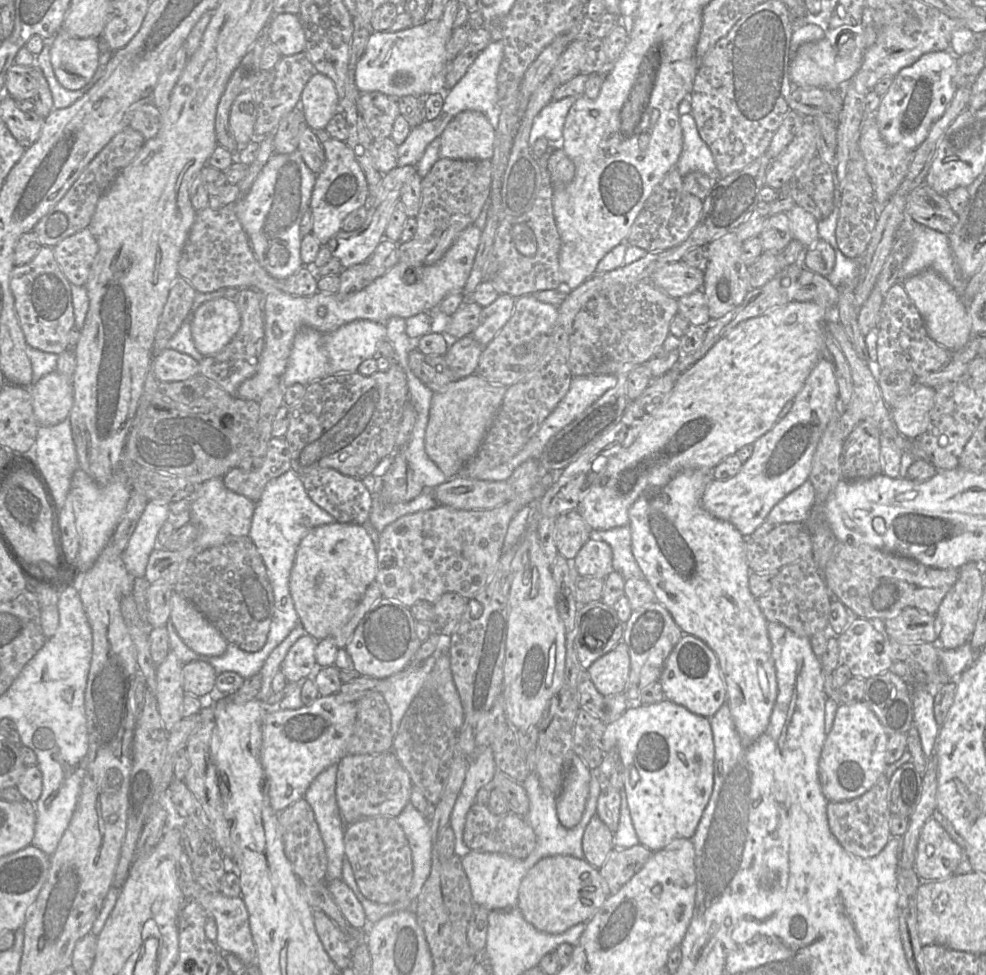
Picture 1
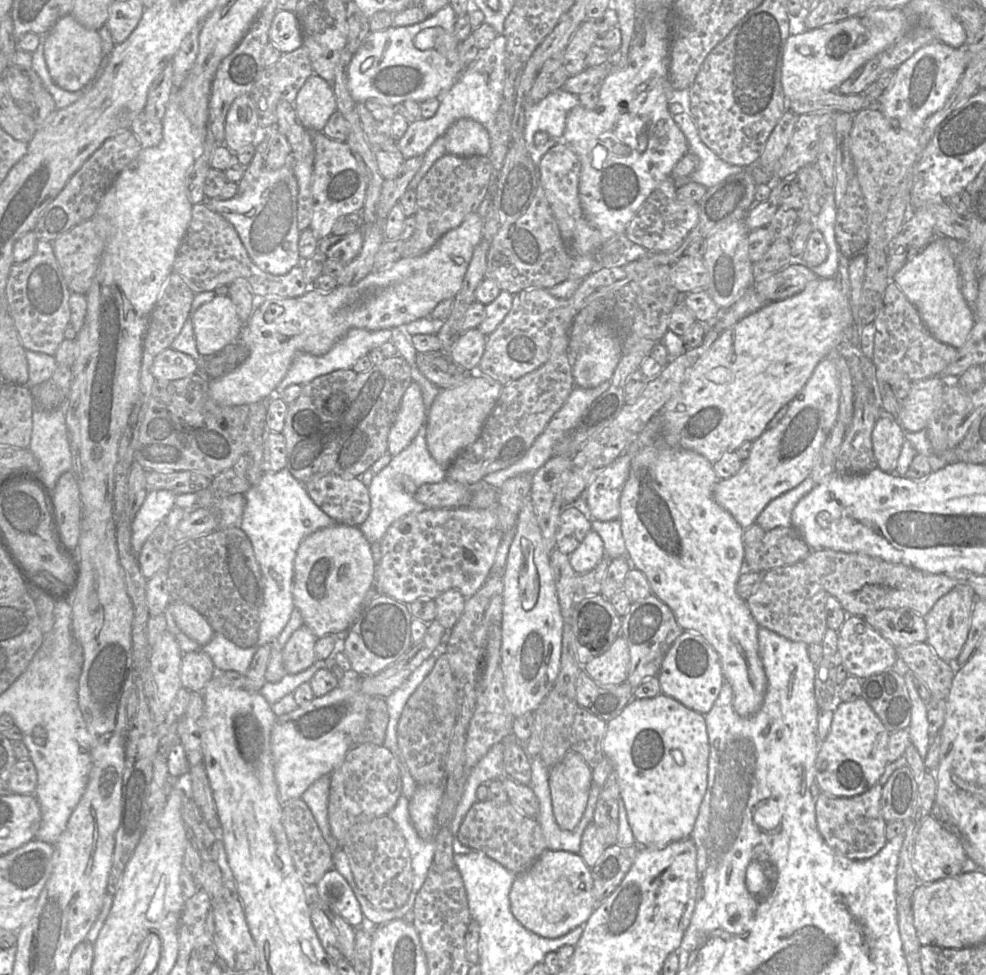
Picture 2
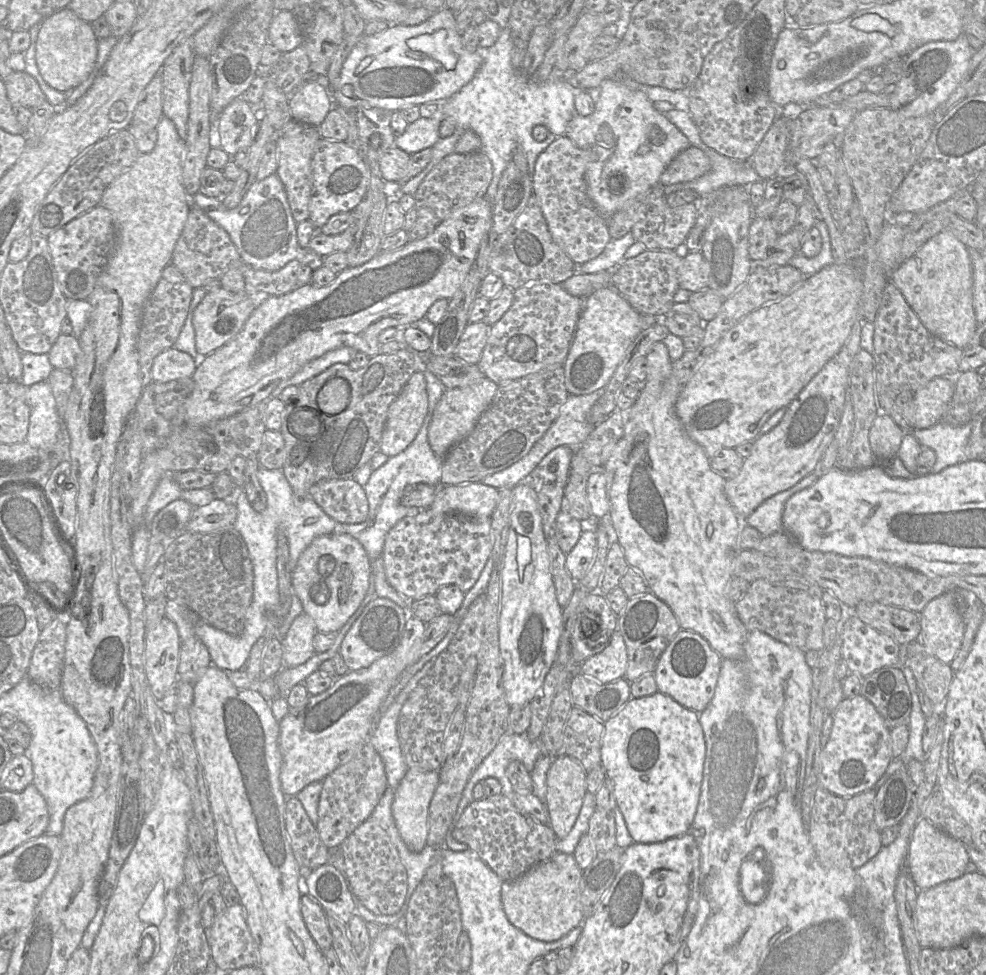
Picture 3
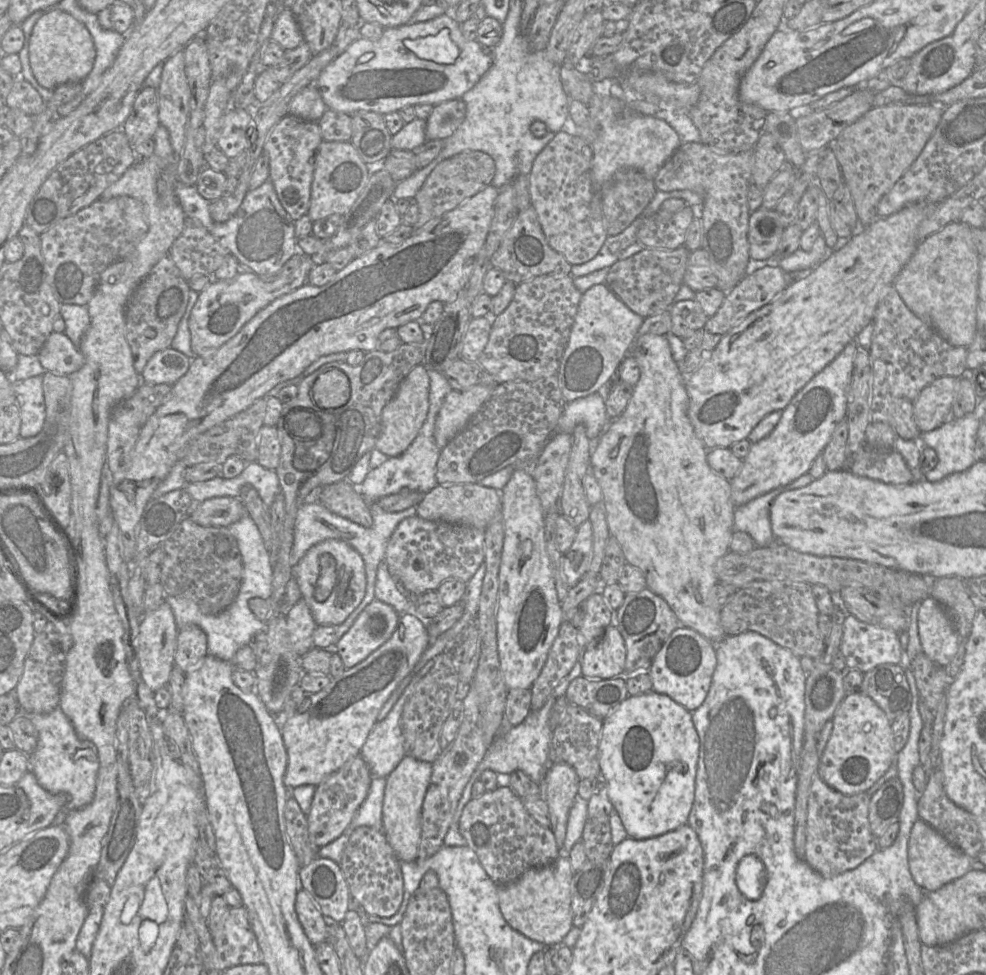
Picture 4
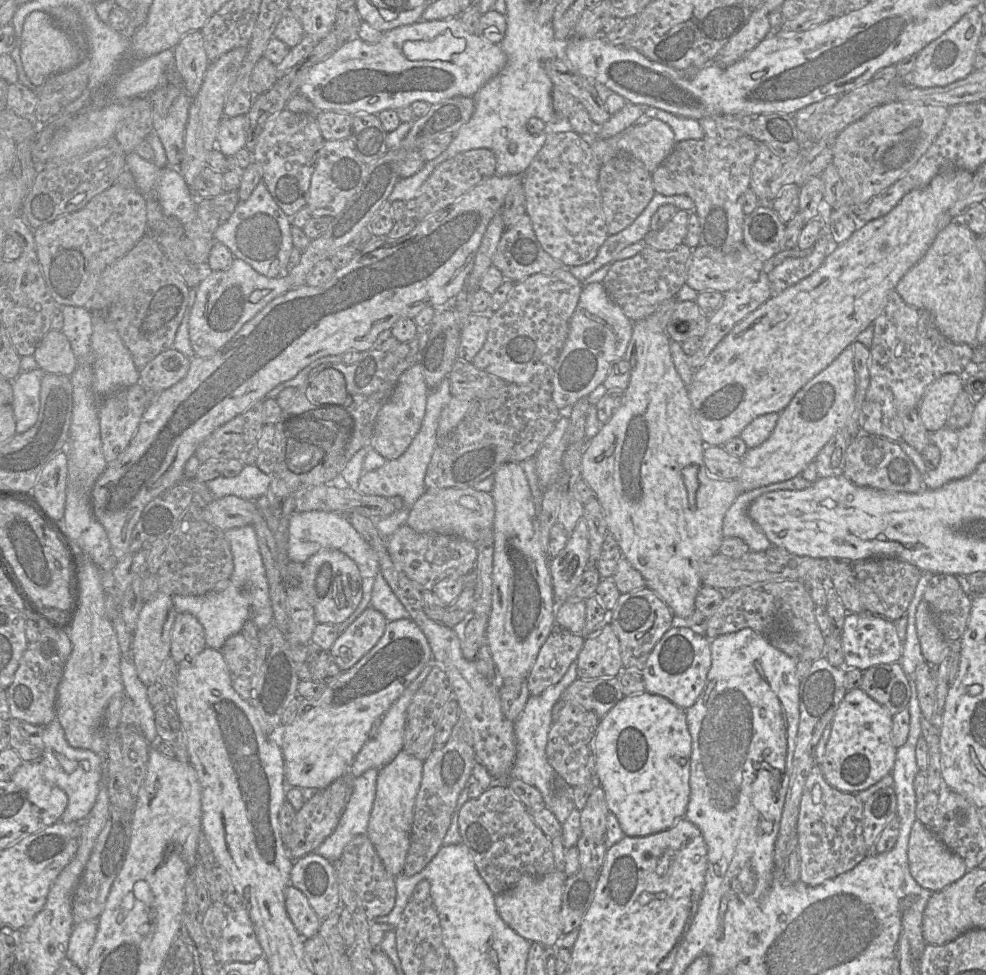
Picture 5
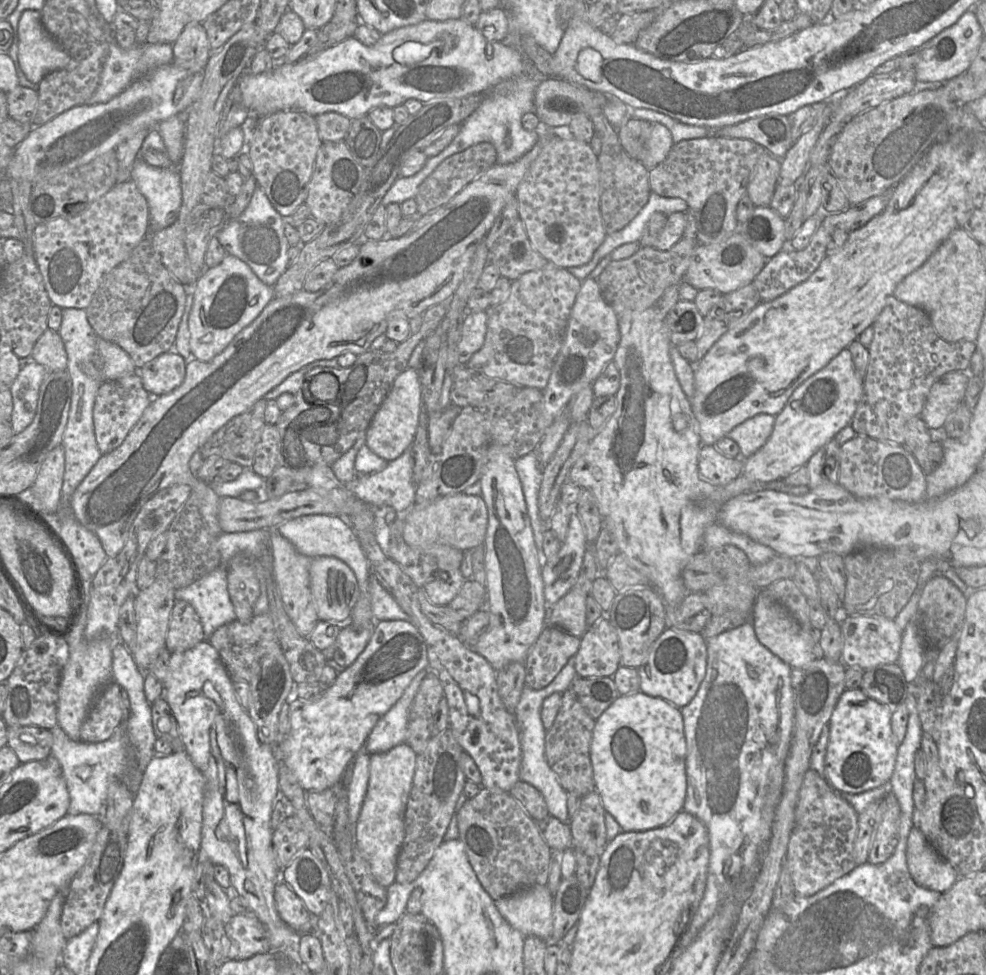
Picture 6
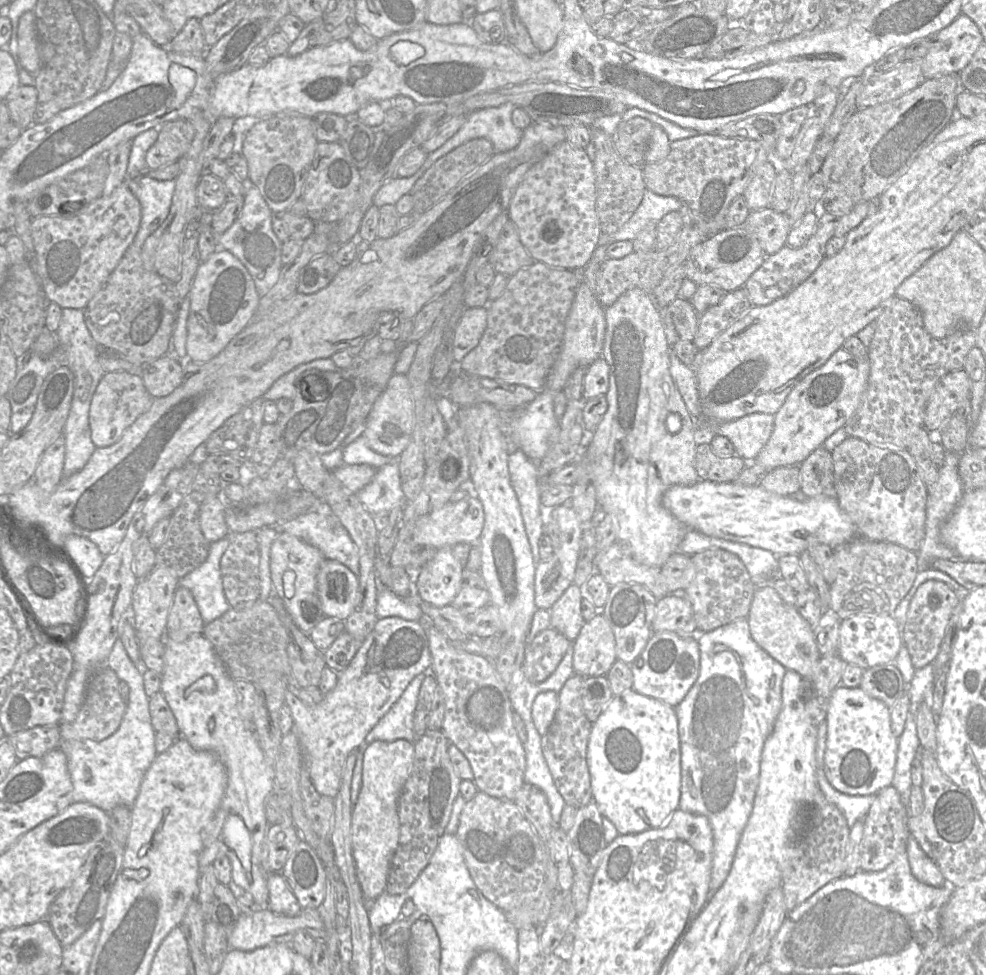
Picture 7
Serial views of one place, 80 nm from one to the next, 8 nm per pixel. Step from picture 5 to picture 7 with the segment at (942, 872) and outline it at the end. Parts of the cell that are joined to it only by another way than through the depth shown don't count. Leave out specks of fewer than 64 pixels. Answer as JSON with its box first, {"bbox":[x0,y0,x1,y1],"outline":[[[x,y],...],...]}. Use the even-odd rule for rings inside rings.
{"bbox":[906,834,945,887],"outline":[[[910,834],[906,851],[911,872],[917,880],[933,887],[941,887],[945,884],[945,878],[935,862],[926,855]]]}

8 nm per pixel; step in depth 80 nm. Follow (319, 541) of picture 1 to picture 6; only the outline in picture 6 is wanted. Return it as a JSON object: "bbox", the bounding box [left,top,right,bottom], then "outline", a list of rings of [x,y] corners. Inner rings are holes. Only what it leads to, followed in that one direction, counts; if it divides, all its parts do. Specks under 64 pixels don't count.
{"bbox":[309,556,360,621],"outline":[[[319,556],[312,559],[309,576],[319,620],[348,621],[360,595],[353,570],[339,558]]]}

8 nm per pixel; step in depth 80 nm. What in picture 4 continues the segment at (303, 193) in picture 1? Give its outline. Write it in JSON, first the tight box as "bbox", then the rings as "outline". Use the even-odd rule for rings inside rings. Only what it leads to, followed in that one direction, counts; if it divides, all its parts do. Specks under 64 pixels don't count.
{"bbox":[175,180,298,277],"outline":[[[270,180],[254,190],[249,190],[236,213],[223,223],[212,220],[209,213],[210,201],[203,198],[195,186],[184,185],[178,181],[175,194],[187,218],[200,221],[242,266],[260,277],[276,276],[298,251],[294,221],[281,205]]]}

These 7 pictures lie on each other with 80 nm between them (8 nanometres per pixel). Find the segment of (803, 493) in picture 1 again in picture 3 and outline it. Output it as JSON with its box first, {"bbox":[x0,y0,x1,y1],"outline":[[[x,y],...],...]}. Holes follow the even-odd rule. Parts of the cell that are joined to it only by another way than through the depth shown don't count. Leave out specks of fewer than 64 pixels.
{"bbox":[743,473,818,537],"outline":[[[810,473],[791,488],[779,492],[762,502],[743,523],[757,529],[763,537],[784,530],[783,510],[786,501],[796,492],[812,486],[818,477]]]}

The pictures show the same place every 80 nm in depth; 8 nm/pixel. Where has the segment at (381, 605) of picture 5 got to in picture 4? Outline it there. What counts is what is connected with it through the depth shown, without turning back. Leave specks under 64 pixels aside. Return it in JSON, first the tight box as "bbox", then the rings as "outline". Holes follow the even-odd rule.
{"bbox":[375,562,416,615],"outline":[[[381,562],[377,569],[375,599],[391,605],[400,615],[416,613],[415,600],[401,588],[385,562]]]}

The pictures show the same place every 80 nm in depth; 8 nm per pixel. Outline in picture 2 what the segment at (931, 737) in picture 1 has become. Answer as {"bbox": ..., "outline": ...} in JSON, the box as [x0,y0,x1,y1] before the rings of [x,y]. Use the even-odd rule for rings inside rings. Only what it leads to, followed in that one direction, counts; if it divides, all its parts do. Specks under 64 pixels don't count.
{"bbox":[903,672,931,758],"outline":[[[910,672],[903,675],[912,704],[911,721],[908,727],[910,743],[917,749],[921,758],[926,758],[931,741],[928,735],[927,705],[920,698]]]}

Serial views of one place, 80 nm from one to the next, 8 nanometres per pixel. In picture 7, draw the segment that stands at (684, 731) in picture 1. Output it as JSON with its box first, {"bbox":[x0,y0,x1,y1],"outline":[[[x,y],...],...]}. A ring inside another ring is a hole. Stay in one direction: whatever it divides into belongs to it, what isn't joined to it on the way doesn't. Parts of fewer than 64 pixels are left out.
{"bbox":[587,689,681,834],"outline":[[[634,689],[614,695],[592,724],[587,763],[592,800],[600,814],[613,822],[619,834],[640,833],[662,827],[679,808],[681,795],[681,749],[674,707]]]}

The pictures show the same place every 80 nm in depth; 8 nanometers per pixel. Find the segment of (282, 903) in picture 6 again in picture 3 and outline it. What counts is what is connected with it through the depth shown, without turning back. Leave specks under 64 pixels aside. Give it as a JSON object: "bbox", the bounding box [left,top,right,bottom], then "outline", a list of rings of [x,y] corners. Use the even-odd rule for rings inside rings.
{"bbox":[300,894,332,950],"outline":[[[307,894],[300,899],[301,914],[304,923],[319,949],[328,950],[332,947],[332,935],[326,915],[320,904]]]}

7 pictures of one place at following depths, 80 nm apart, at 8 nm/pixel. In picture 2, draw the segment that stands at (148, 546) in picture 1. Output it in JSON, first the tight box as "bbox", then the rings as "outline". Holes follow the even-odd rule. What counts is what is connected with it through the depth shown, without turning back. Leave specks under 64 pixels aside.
{"bbox":[131,490,176,557],"outline":[[[151,490],[131,522],[131,545],[137,557],[144,543],[173,508],[176,494],[169,490]]]}

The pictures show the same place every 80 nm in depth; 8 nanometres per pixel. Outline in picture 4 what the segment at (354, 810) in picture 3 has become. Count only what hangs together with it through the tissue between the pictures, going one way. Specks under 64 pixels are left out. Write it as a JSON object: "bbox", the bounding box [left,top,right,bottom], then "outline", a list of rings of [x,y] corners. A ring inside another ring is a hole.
{"bbox":[307,754,372,847],"outline":[[[359,754],[316,786],[307,815],[309,838],[315,846],[323,847],[342,835],[366,799],[372,778],[369,766]]]}

